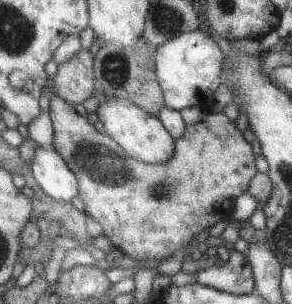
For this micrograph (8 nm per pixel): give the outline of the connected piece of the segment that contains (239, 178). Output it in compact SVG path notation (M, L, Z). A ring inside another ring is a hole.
M49 93L49 110L47 113L50 116L54 132L52 146L56 149L57 154L59 154L59 156L66 162L69 170L71 170L77 178L79 194L76 196L83 203L84 212L91 216L95 222L100 224L103 236L107 236L107 240L111 242L115 250L120 251L124 255L127 254L127 256L132 259L155 260L158 264L160 261L169 258L175 250L179 250L179 248L186 246L186 244L192 244L193 238L195 238L196 234L209 229L213 224L219 222L219 220L230 216L234 200L237 196L246 192L251 177L256 173L255 163L253 163L255 160L253 150L251 150L251 146L245 141L245 139L243 139L243 126L240 123L229 121L221 111L217 113L207 113L200 121L186 124L180 137L174 139L173 154L166 161L163 161L162 163L146 163L127 156L127 153L110 136L99 133L97 130L93 129L93 125L90 124L86 118L81 117L76 113L72 105L70 105L65 99L58 97L55 93Z

